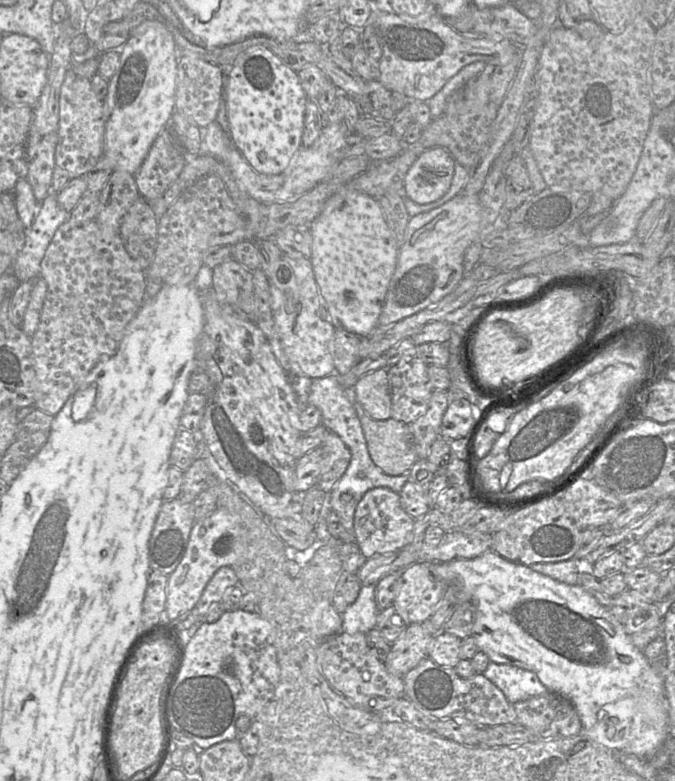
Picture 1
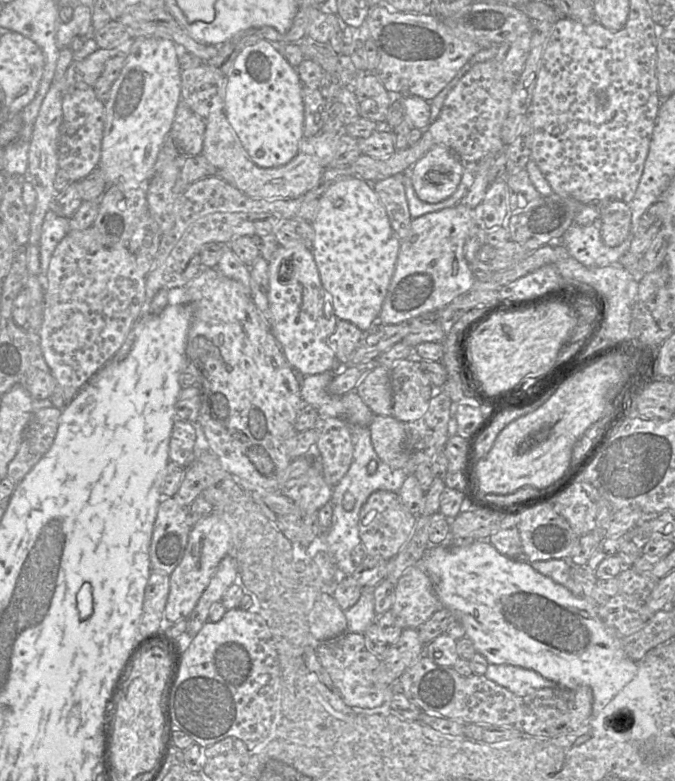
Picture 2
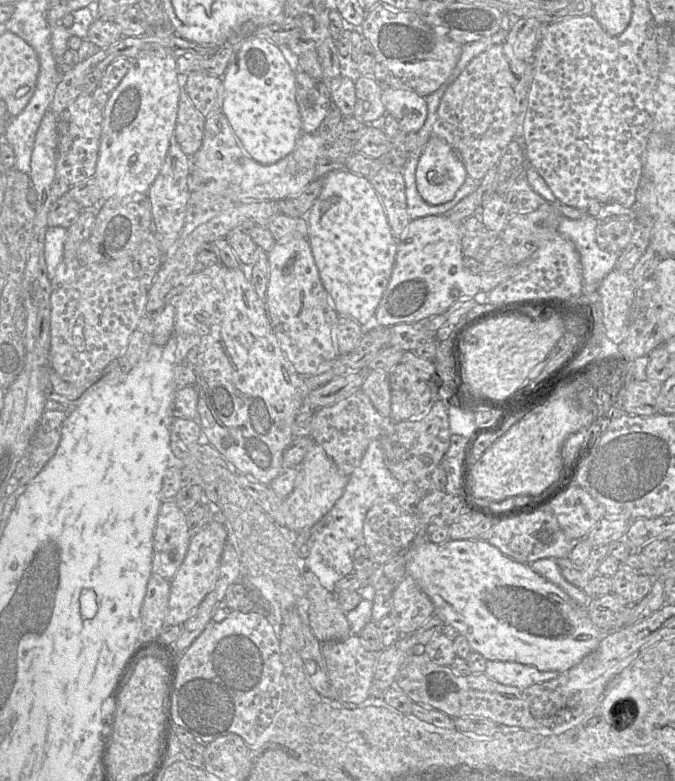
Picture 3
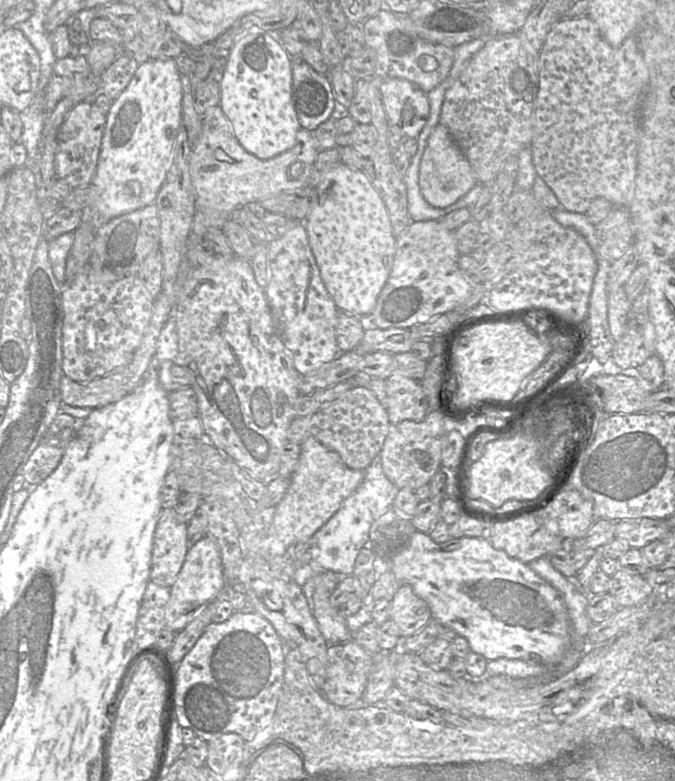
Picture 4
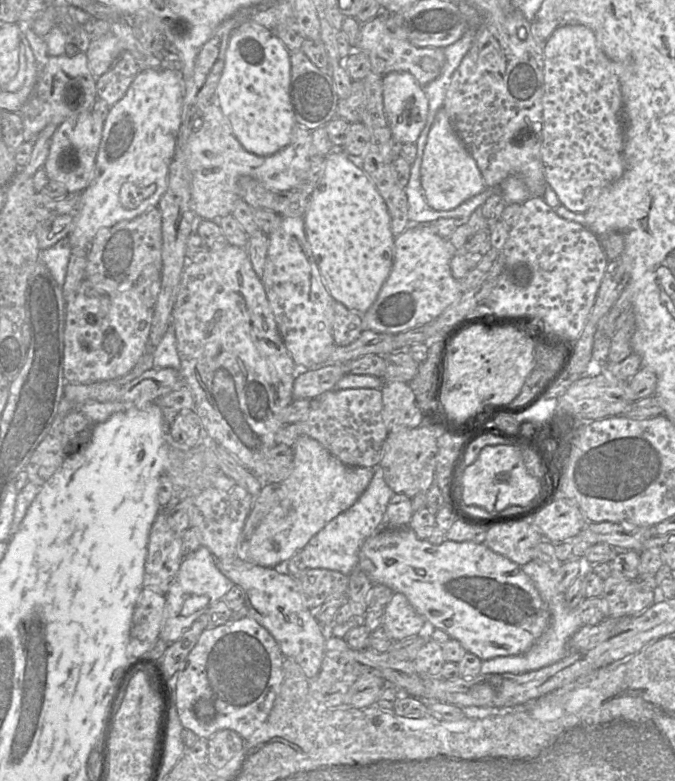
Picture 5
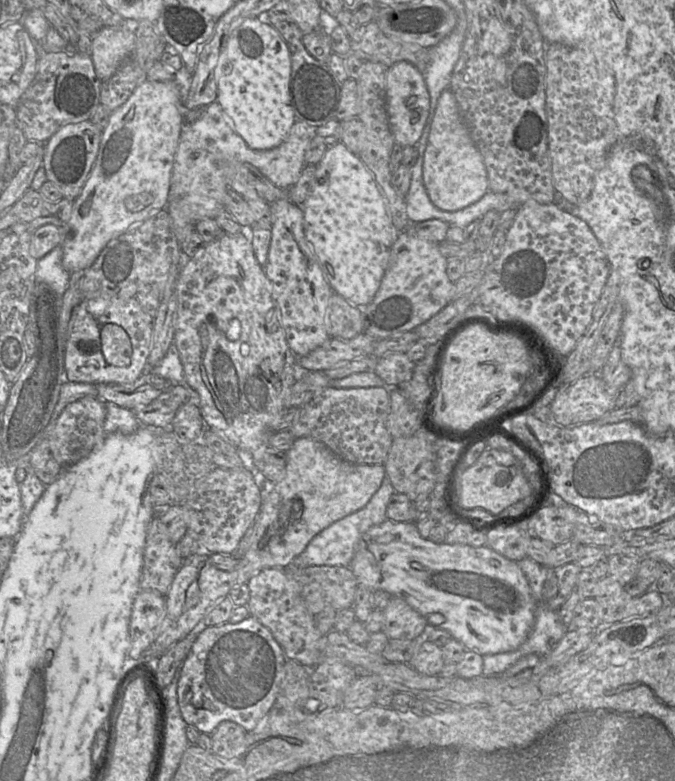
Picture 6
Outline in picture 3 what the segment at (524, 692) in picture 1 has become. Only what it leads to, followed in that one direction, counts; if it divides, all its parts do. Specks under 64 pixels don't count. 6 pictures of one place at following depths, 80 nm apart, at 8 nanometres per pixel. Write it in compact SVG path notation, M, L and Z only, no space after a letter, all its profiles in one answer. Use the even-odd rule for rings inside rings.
M487 661L485 675L502 685L527 688L559 676L556 671L540 671L529 665L509 661Z

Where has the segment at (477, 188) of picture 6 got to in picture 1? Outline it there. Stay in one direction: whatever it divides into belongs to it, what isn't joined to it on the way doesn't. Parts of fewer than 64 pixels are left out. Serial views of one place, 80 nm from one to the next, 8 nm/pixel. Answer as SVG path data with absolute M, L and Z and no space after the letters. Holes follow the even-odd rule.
M442 147L424 151L413 163L404 179L405 195L417 204L429 204L449 190L456 161Z

